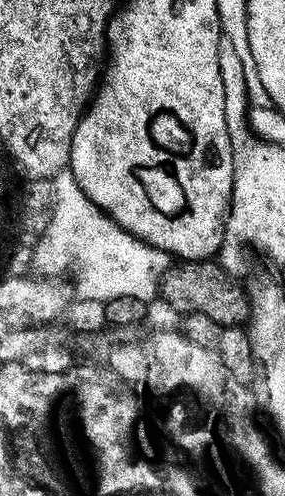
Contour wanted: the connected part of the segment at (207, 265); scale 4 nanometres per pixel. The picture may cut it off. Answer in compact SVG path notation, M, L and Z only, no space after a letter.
M181 260L170 265L161 277L159 287L160 301L165 301L181 316L186 314L202 314L211 316L217 324L224 326L244 327L249 317L249 291L239 283L238 275L223 269L217 260Z

